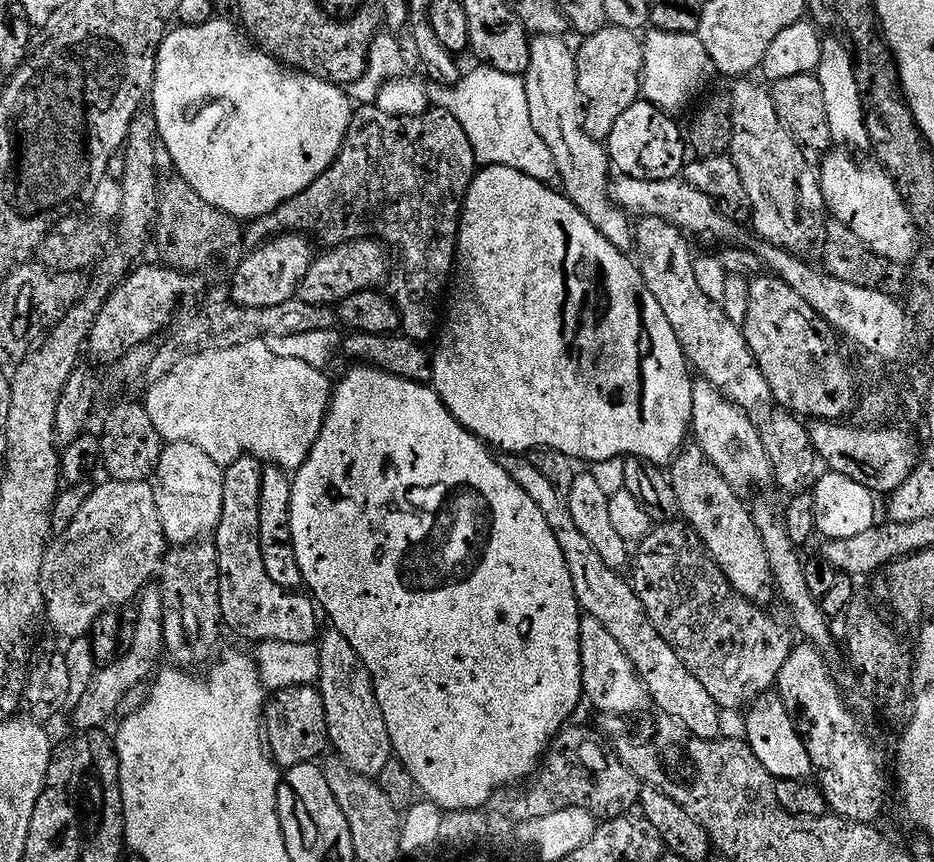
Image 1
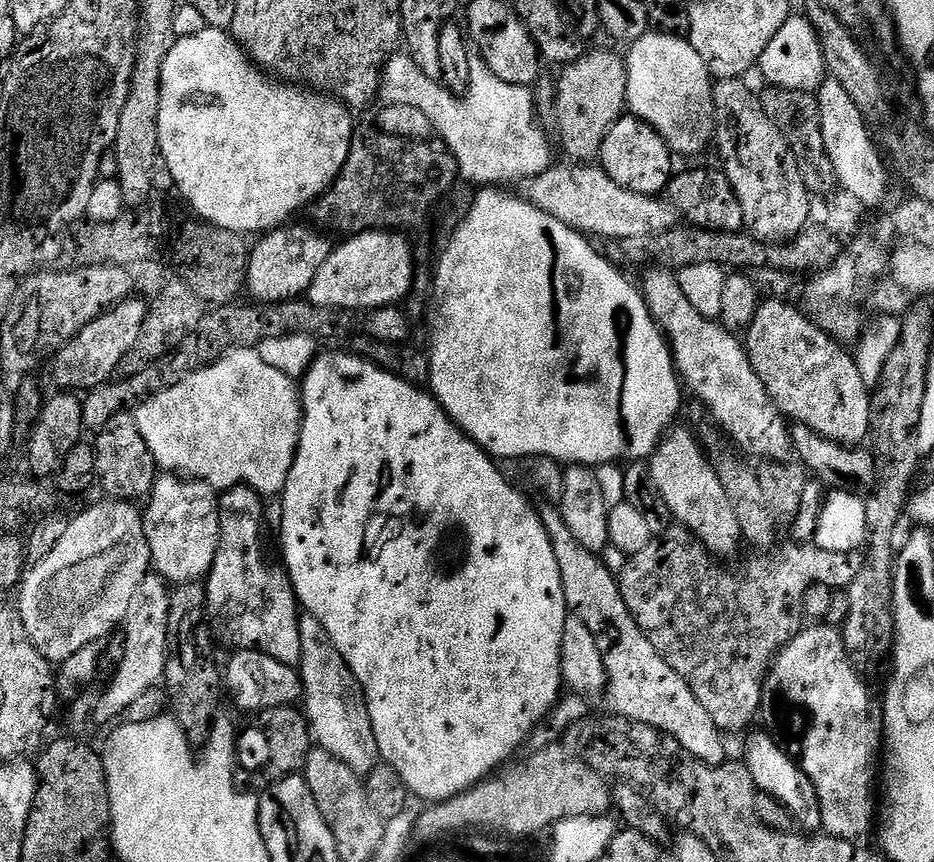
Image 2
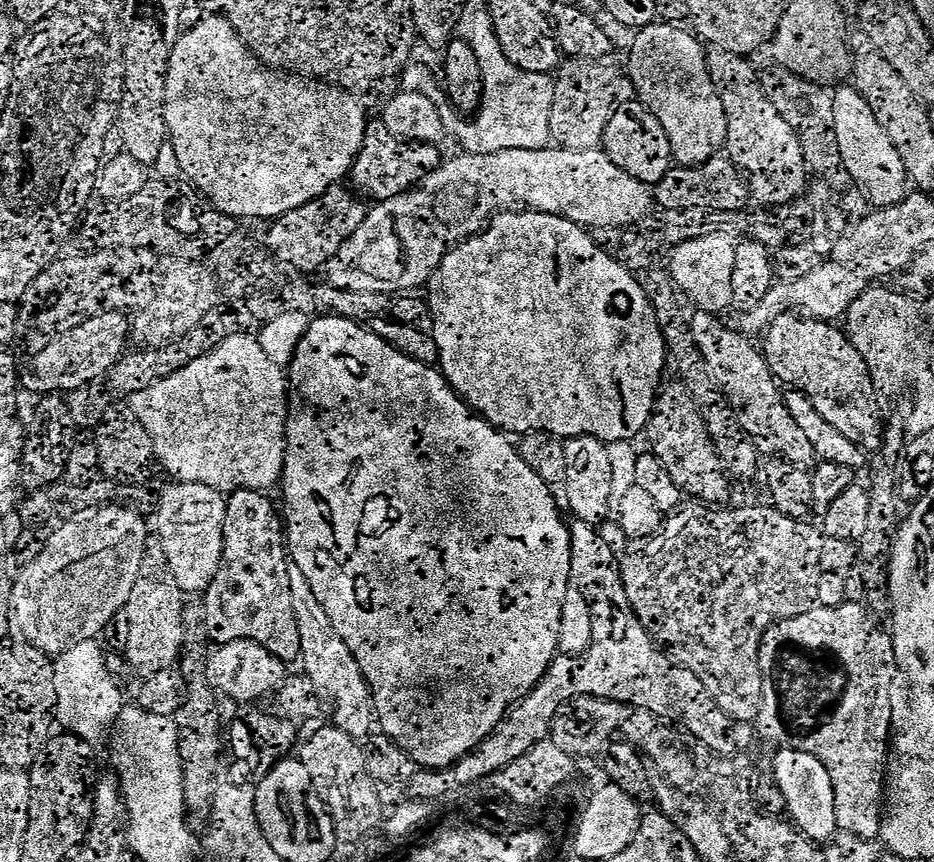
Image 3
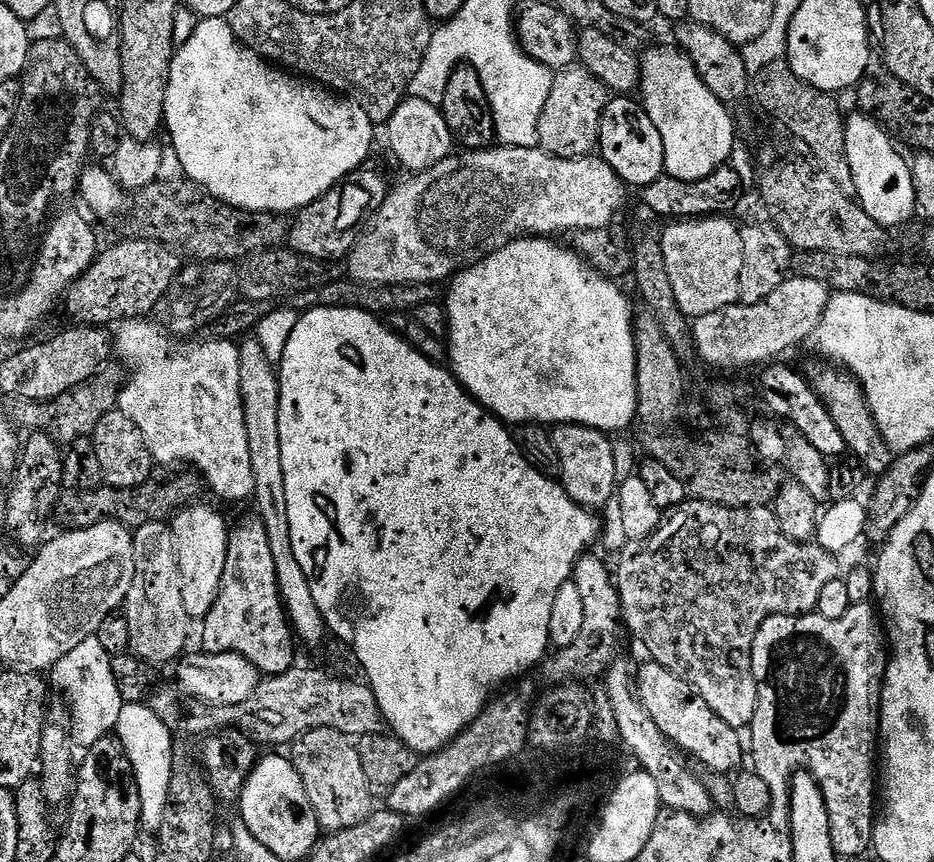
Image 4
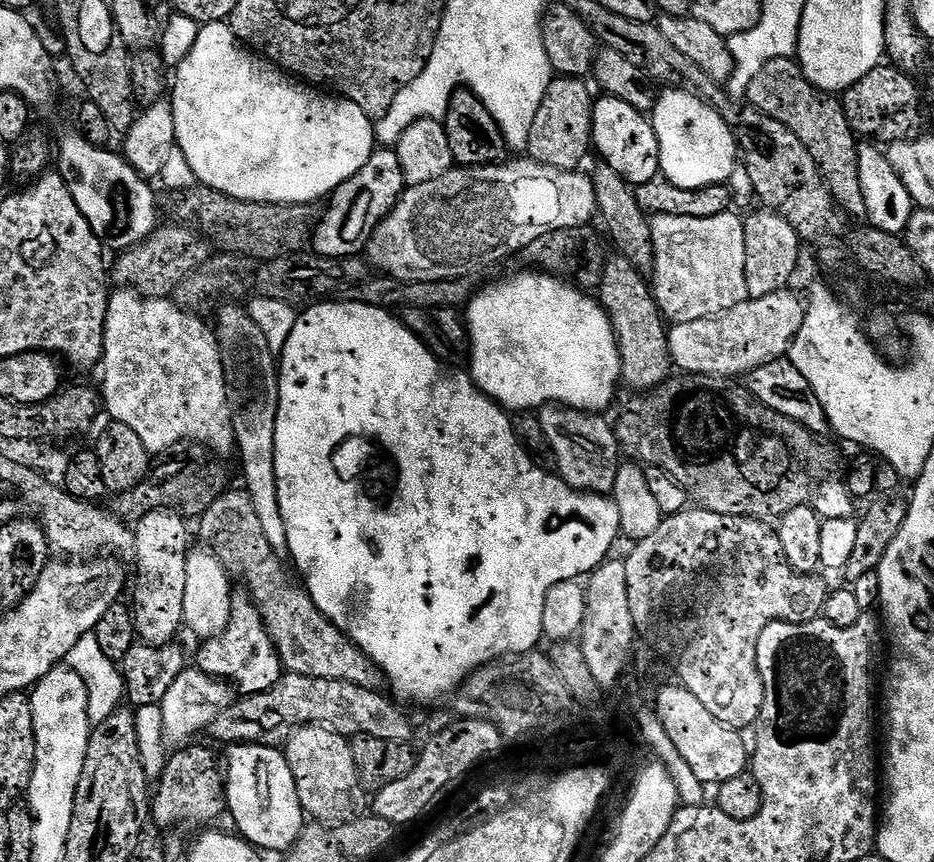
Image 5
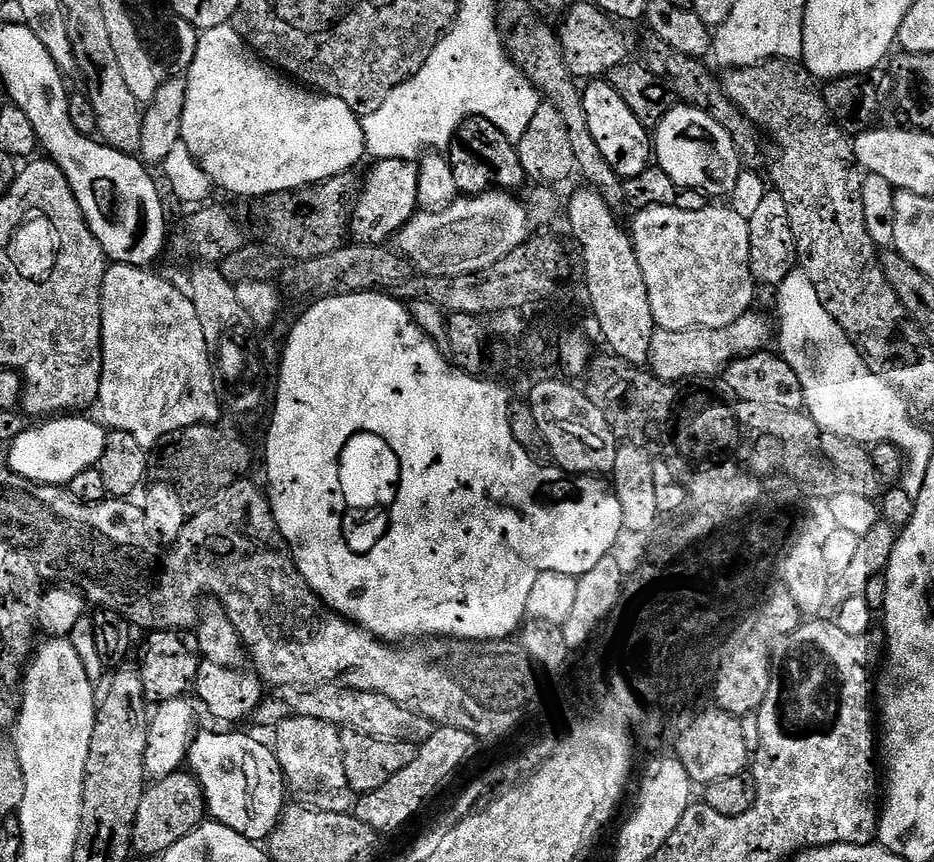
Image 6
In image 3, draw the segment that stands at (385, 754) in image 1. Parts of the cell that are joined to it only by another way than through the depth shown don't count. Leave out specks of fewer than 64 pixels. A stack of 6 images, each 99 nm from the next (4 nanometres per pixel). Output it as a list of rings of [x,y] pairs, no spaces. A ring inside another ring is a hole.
[[[289,563],[288,573],[290,599],[294,602],[294,618],[298,618],[300,660],[302,665],[304,664],[303,675],[312,684],[313,693],[325,705],[332,704],[331,723],[341,728],[353,740],[363,741],[371,737],[374,732],[372,691],[368,689],[368,683],[354,654],[350,654],[350,646],[342,642],[338,630],[334,630],[334,622],[330,622],[326,610],[322,610],[322,602],[318,602],[314,590],[310,590],[310,582],[306,582],[306,574],[302,574],[302,570],[298,570],[298,566],[294,563]]]

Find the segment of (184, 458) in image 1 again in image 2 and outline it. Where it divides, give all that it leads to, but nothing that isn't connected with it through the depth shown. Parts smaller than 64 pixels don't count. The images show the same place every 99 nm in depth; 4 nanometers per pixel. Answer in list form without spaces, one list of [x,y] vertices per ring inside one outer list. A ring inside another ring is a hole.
[[[177,473],[159,475],[156,484],[148,498],[150,505],[143,509],[144,533],[151,548],[153,569],[165,581],[190,582],[198,578],[203,579],[213,566],[217,556],[220,541],[220,492],[213,484],[205,480],[189,476],[179,476]]]

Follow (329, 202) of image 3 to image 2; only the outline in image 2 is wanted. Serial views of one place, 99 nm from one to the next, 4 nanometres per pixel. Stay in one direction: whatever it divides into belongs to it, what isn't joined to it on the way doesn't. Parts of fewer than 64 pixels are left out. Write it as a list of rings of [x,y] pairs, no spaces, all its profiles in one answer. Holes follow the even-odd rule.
[[[296,223],[263,233],[248,258],[248,266],[252,272],[252,291],[266,305],[279,304],[280,297],[286,296],[288,292],[296,292],[303,297],[314,282],[314,274],[318,274],[322,262],[326,262],[326,258],[332,253],[333,241],[319,236],[314,229],[307,228],[304,224]]]

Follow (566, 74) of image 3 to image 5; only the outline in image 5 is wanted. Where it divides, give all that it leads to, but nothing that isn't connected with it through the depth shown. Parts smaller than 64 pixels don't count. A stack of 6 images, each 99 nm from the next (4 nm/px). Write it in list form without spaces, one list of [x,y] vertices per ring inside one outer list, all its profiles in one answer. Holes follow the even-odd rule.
[[[556,78],[538,106],[534,126],[530,126],[530,142],[527,155],[546,166],[576,170],[588,156],[592,142],[592,106],[594,96],[588,93],[585,81],[580,78]]]

